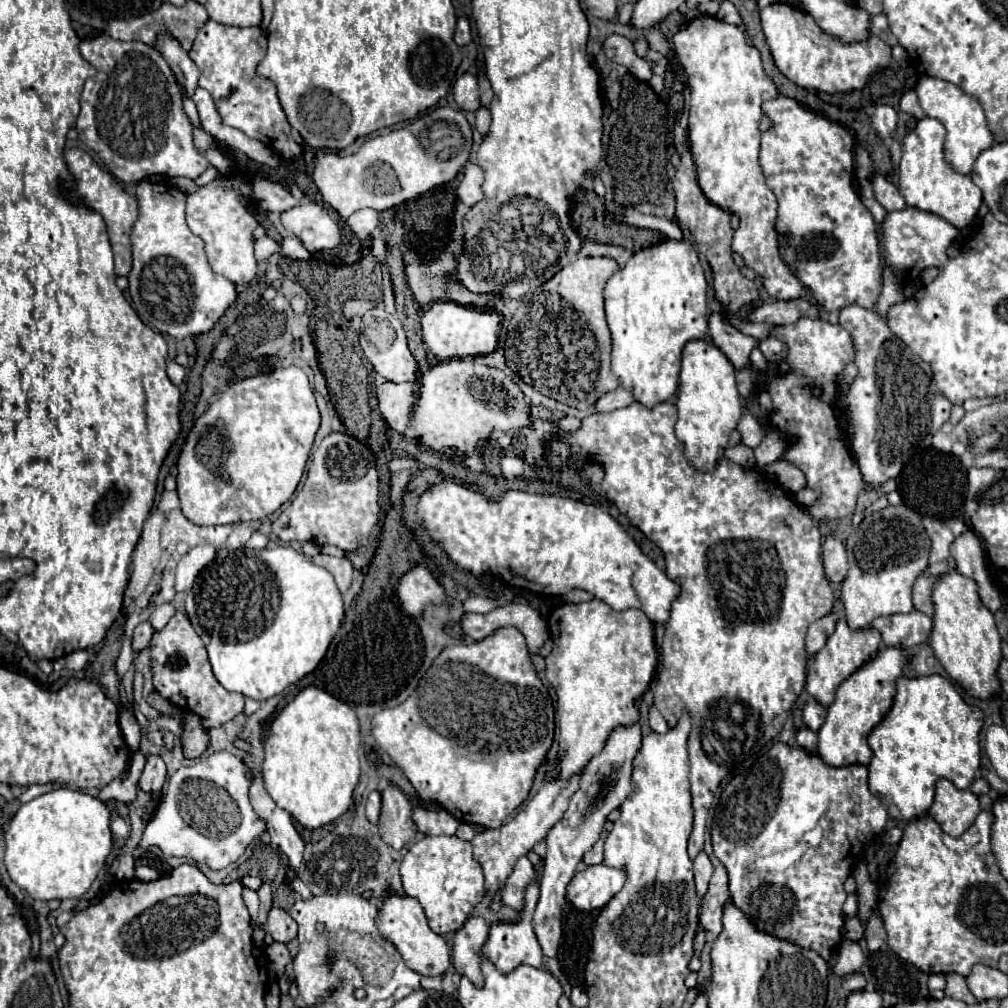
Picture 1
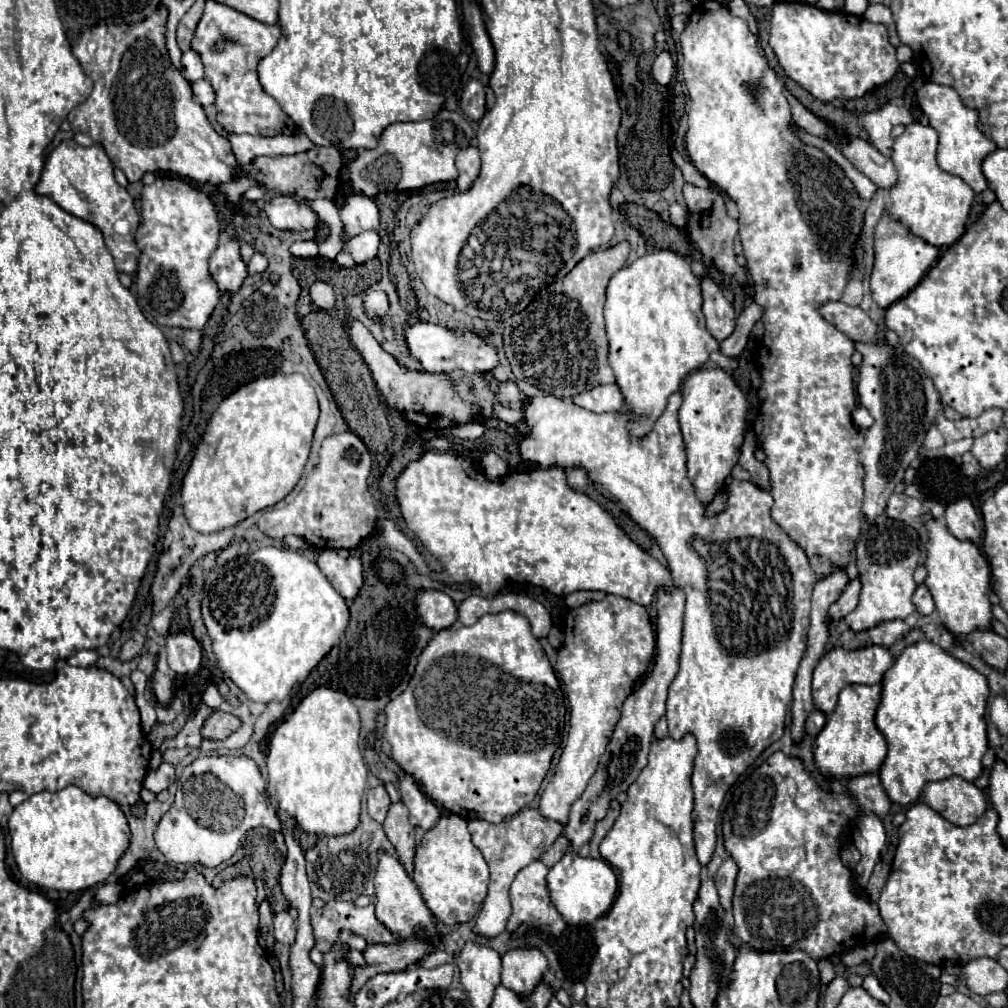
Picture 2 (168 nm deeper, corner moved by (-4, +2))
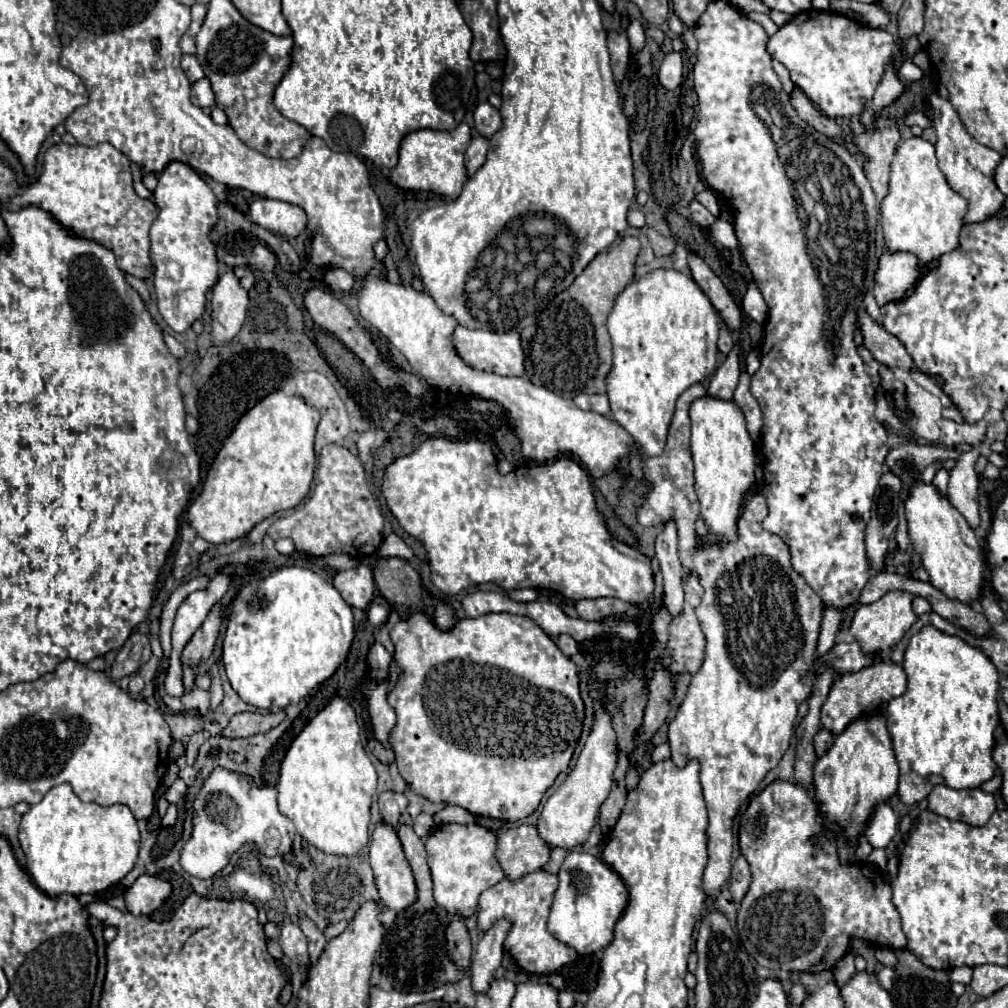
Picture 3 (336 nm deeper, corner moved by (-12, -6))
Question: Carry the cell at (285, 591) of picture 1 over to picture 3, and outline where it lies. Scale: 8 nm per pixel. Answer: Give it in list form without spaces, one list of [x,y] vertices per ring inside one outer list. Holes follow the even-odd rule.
[[[278,567],[272,573],[264,573],[260,579],[246,583],[232,597],[232,613],[226,623],[222,663],[232,689],[242,701],[262,711],[280,711],[290,703],[304,699],[314,687],[332,677],[338,665],[346,659],[350,643],[354,639],[352,607],[342,599],[332,583],[322,579],[308,567]]]

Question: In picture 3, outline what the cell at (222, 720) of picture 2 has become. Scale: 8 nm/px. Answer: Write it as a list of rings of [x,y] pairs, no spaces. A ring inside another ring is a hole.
[[[284,711],[278,713],[238,713],[230,719],[228,727],[222,731],[224,737],[252,737],[256,733],[266,733],[286,719]]]

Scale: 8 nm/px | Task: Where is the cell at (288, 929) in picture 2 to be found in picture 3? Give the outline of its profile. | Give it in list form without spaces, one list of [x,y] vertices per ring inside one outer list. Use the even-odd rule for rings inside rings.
[[[286,923],[282,927],[282,933],[280,933],[280,947],[284,951],[284,955],[296,963],[296,965],[310,965],[310,959],[308,959],[308,941],[302,933],[302,929],[296,925],[296,923]]]

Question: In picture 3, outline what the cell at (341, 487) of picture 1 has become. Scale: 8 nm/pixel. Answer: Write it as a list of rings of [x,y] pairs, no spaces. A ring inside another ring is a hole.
[[[362,435],[360,455],[350,453],[340,445],[326,445],[320,451],[320,459],[315,473],[315,481],[308,495],[296,507],[285,510],[284,517],[270,525],[268,535],[278,541],[290,537],[298,553],[308,555],[332,555],[346,553],[354,557],[374,553],[382,543],[384,517],[378,509],[376,497],[368,491],[366,483],[366,463],[372,459],[374,439]]]

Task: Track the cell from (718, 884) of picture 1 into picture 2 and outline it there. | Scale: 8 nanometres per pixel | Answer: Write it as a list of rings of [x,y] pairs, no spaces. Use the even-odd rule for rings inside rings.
[[[726,859],[714,881],[716,881],[716,889],[718,889],[718,895],[720,895],[720,905],[724,911],[732,911],[732,893],[734,893],[734,881],[736,881],[736,873],[738,873],[738,867],[732,859]]]

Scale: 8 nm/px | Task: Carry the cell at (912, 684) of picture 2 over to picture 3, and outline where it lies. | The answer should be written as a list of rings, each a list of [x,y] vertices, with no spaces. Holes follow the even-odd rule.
[[[926,625],[912,635],[902,667],[908,677],[908,689],[886,705],[886,725],[900,767],[900,799],[906,805],[914,805],[926,799],[932,787],[940,783],[954,789],[974,789],[992,779],[998,769],[992,759],[994,731],[998,727],[998,671],[994,663],[964,639]]]

